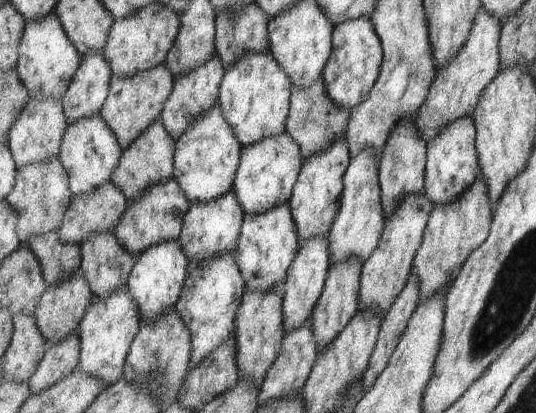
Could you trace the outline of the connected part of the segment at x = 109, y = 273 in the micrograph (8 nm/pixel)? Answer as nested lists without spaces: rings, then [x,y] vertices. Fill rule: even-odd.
[[[111,231],[93,233],[91,237],[81,243],[81,246],[83,277],[87,279],[87,283],[91,286],[91,293],[94,293],[97,301],[105,301],[107,297],[111,297],[111,293],[115,293],[117,289],[123,289],[123,285],[128,286],[131,272],[138,257],[131,251],[127,251],[119,243],[119,238],[115,237],[114,233],[111,233]]]

